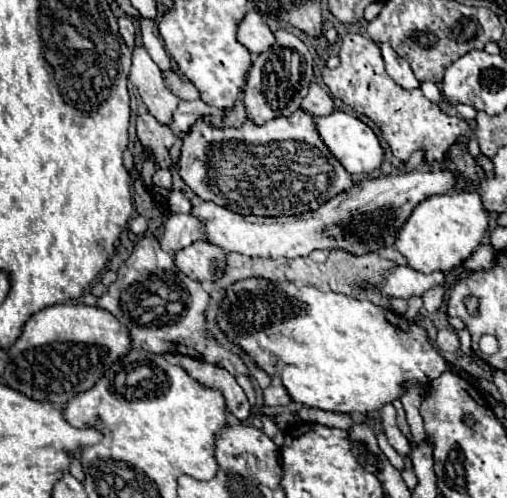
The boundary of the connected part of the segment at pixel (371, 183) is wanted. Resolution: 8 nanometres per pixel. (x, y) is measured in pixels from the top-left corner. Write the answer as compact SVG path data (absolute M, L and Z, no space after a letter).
M415 169L377 179L363 179L361 189L347 189L323 203L319 209L291 217L237 215L235 211L209 201L197 201L193 205L193 215L205 223L209 243L249 257L293 259L305 257L315 249L341 249L351 255L367 255L371 251L391 247L413 209L431 195L453 191L457 177L459 173L451 169Z

